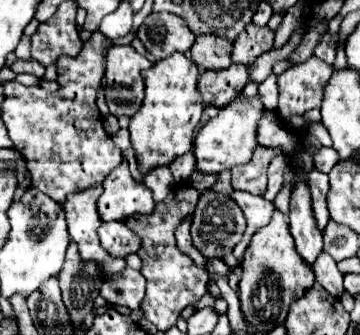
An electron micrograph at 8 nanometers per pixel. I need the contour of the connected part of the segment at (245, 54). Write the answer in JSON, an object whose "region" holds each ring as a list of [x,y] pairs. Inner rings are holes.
{"region":[[[248,25],[234,41],[232,49],[232,63],[252,65],[262,53],[270,51],[274,45],[274,33],[268,27]]]}

